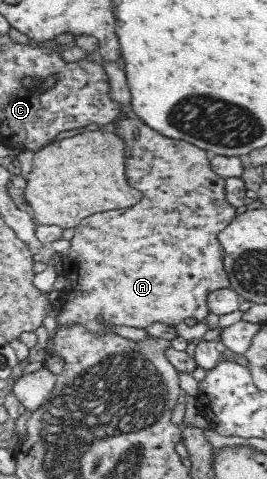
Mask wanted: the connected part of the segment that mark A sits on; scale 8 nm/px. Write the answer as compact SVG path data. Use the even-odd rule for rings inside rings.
M129 112L124 113L121 118L113 122L113 125L115 128L113 134L123 140L123 147L125 147L125 153L127 153L127 169L125 171L127 181L129 181L131 187L139 189L142 200L127 209L111 210L90 215L75 227L75 233L70 240L71 245L69 245L69 249L61 254L61 262L64 267L63 274L69 277L70 284L65 290L60 291L63 305L61 305L62 308L56 317L56 325L57 327L63 326L63 328L67 328L73 324L79 324L85 330L89 330L93 336L102 336L105 334L115 334L112 329L121 326L136 327L146 331L153 323L165 323L175 327L178 323L189 318L193 318L195 323L204 322L210 313L207 306L209 294L216 289L230 287L230 281L224 268L224 250L218 241L218 234L223 229L226 229L231 221L237 217L237 213L236 209L227 202L225 179L219 176L219 173L213 172L210 164L210 153L182 139L171 139L170 137L161 135L134 114L130 114ZM97 315L103 316L103 322L97 320Z

